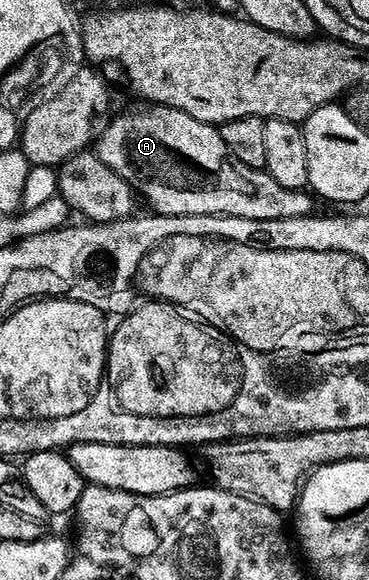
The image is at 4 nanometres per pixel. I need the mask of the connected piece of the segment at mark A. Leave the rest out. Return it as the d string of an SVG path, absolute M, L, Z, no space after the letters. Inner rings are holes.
M140 105L137 111L124 111L121 115L116 115L104 127L104 132L97 134L94 139L94 153L102 161L102 165L110 165L110 169L114 169L114 173L118 173L118 177L122 177L122 181L126 181L136 192L141 200L144 199L149 203L151 210L157 215L229 215L230 217L242 217L243 219L297 219L298 217L306 217L313 214L312 207L313 196L307 190L299 191L298 189L286 189L282 185L278 185L278 181L274 181L274 177L270 177L270 173L258 167L251 167L242 161L238 161L238 157L234 157L228 151L226 141L222 141L219 126L211 123L203 123L194 117L190 117L190 113L182 113L173 107L161 107L159 105Z

